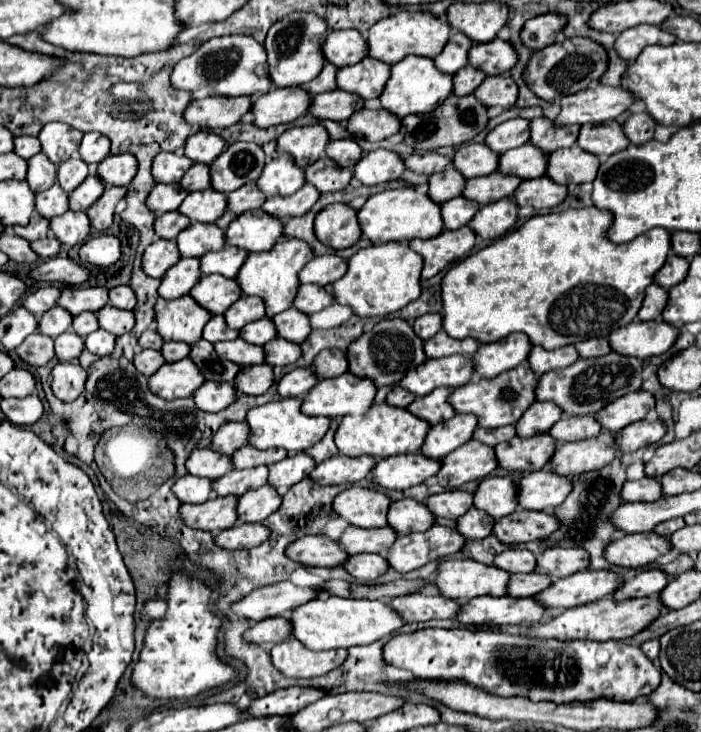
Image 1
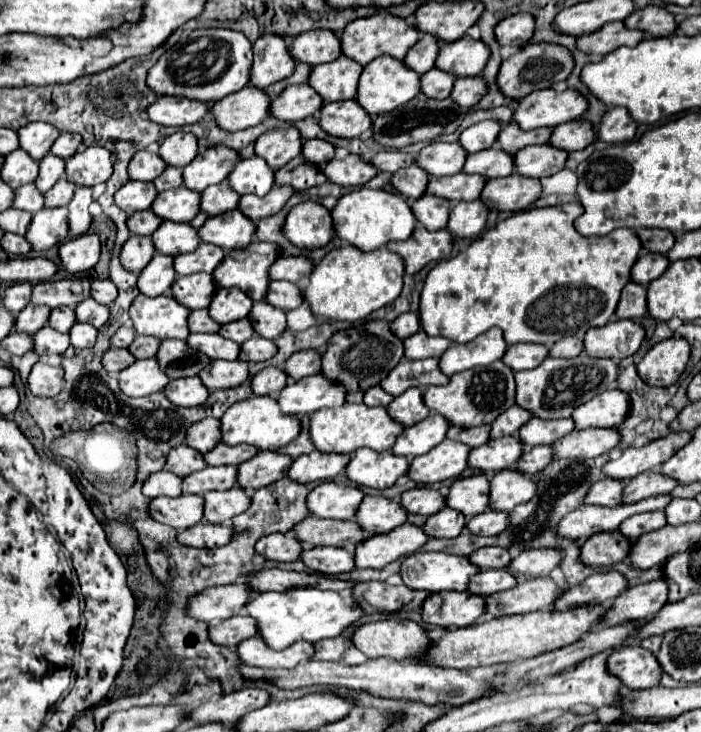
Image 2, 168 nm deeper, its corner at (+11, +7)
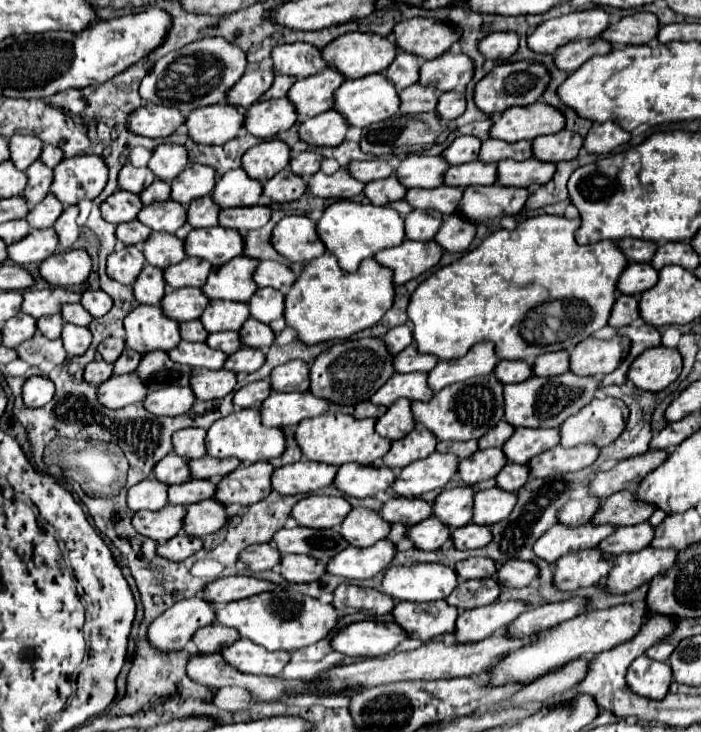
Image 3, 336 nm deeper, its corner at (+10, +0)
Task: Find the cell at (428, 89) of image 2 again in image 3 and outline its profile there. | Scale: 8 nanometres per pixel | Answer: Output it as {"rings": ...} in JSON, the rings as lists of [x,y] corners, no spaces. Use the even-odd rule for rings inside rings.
{"rings":[[[412,84],[410,88],[404,88],[400,94],[400,112],[402,114],[420,114],[436,110],[436,100],[440,92],[434,92],[434,88],[422,88],[422,84]]]}

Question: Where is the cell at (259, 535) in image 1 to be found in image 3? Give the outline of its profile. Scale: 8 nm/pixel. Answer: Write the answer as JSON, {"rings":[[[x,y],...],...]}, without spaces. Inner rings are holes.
{"rings":[[[178,534],[178,536],[174,536],[172,540],[160,544],[160,546],[158,546],[158,554],[160,554],[162,558],[180,562],[180,560],[196,554],[198,550],[202,550],[202,546],[204,546],[204,544],[202,544],[200,538],[186,536],[186,534]]]}

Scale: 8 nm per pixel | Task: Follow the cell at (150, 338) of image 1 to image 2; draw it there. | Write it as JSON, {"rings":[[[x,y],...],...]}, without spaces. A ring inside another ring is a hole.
{"rings":[[[119,327],[115,331],[115,335],[111,337],[111,347],[117,347],[117,349],[123,349],[127,345],[131,345],[135,339],[135,333],[131,327]]]}

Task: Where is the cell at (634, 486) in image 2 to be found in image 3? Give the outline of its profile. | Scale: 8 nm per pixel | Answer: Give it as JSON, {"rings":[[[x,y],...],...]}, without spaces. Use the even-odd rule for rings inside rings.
{"rings":[[[634,490],[618,492],[614,496],[608,496],[596,516],[592,518],[594,524],[614,524],[614,526],[634,526],[640,522],[646,522],[656,508],[650,508],[650,504],[642,504],[640,500],[634,500]]]}

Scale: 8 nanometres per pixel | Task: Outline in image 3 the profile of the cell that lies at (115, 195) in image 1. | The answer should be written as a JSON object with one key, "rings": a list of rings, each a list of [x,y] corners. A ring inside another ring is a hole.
{"rings":[[[78,206],[74,208],[66,208],[62,212],[62,216],[56,220],[54,228],[56,228],[56,234],[58,234],[58,240],[60,240],[60,248],[68,250],[72,248],[72,244],[78,240],[80,236],[80,226],[76,222],[78,218]]]}

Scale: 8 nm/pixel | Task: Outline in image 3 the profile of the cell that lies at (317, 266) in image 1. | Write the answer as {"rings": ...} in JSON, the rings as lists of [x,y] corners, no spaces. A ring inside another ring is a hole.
{"rings":[[[272,260],[260,262],[258,270],[254,272],[254,282],[256,282],[260,288],[272,286],[272,288],[280,290],[282,294],[290,292],[294,280],[296,280],[296,274],[294,274],[286,264],[272,262]]]}

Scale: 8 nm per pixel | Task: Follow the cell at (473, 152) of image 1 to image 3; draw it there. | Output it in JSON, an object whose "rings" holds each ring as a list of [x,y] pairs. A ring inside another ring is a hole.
{"rings":[[[408,156],[396,170],[396,178],[400,178],[406,188],[438,188],[446,168],[450,168],[450,164],[444,156]]]}

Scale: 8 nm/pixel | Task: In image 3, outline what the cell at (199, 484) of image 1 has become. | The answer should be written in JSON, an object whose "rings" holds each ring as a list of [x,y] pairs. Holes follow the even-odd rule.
{"rings":[[[152,478],[142,480],[128,490],[126,502],[134,512],[142,508],[160,510],[168,504],[168,484],[162,484],[160,480],[152,480]]]}

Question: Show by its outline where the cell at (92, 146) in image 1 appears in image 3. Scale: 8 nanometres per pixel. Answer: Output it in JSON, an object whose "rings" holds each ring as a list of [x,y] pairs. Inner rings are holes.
{"rings":[[[44,146],[42,150],[42,162],[48,166],[48,168],[54,168],[56,164],[60,164],[64,160],[64,152],[60,148],[54,148],[54,146]]]}

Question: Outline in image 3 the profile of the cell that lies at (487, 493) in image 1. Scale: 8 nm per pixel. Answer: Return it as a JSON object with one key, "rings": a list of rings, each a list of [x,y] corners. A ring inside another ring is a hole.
{"rings":[[[462,486],[462,488],[452,488],[444,490],[438,494],[434,500],[434,516],[448,524],[450,530],[462,528],[470,524],[472,520],[472,508],[474,508],[474,488],[472,486]]]}

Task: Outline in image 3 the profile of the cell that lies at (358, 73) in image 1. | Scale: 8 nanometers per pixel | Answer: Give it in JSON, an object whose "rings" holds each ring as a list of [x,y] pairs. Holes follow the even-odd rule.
{"rings":[[[326,68],[322,74],[300,78],[288,92],[288,98],[296,106],[298,118],[312,118],[334,108],[334,92],[344,80],[346,76],[338,76],[334,68]]]}

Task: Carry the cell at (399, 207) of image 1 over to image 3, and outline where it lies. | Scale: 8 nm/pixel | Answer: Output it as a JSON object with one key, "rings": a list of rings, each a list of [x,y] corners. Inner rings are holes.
{"rings":[[[338,200],[330,204],[318,222],[318,234],[346,272],[356,272],[362,260],[374,256],[380,250],[394,248],[402,244],[402,240],[406,238],[404,220],[394,208],[362,204],[352,200]]]}

